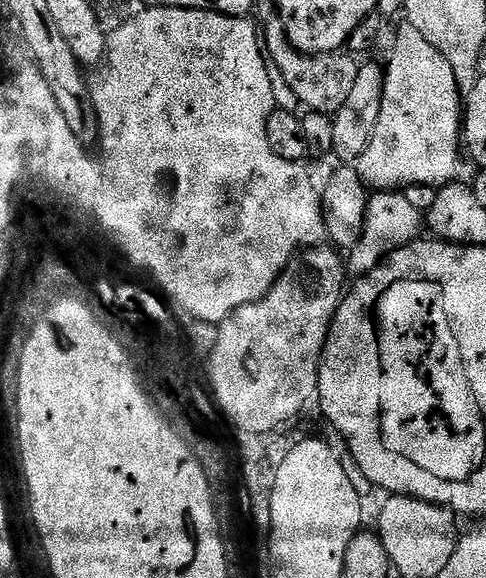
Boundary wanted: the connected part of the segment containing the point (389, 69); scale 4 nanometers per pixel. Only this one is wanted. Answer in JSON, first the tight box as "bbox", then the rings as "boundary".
{"bbox":[354,23,462,191],"boundary":[[[407,23],[401,25],[396,33],[392,58],[386,64],[382,111],[378,115],[370,147],[366,147],[354,165],[365,186],[376,191],[396,191],[410,185],[443,187],[457,176],[455,173],[460,165],[460,153],[462,157],[462,94],[454,79],[454,71],[450,63],[446,63],[446,55],[442,55],[434,43],[426,43],[418,27]]]}

